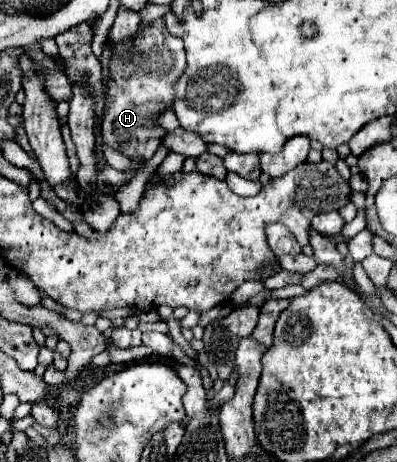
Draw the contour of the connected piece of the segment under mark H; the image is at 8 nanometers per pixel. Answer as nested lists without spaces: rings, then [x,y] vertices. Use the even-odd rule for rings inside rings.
[[[162,19],[152,21],[150,25],[142,25],[136,39],[134,39],[134,49],[130,55],[130,61],[124,65],[118,65],[112,57],[110,63],[110,103],[104,109],[104,119],[102,119],[102,137],[108,147],[120,151],[122,155],[134,159],[134,157],[152,157],[154,151],[160,145],[160,137],[166,133],[162,127],[158,127],[152,119],[164,109],[172,105],[174,99],[174,83],[176,79],[184,73],[186,69],[186,57],[184,57],[184,45],[182,39],[172,37],[166,31],[166,25]]]

